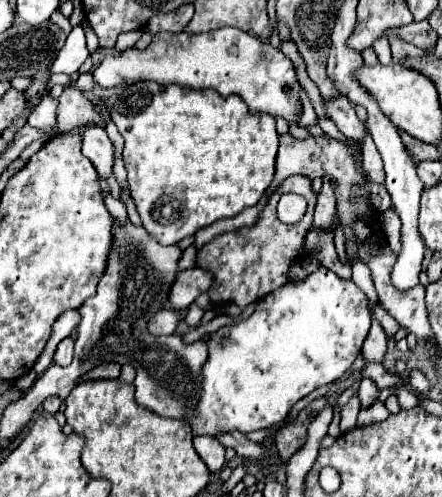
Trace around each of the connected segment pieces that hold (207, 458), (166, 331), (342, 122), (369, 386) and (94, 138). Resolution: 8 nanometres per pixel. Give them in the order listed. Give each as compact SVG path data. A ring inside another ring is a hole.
M194 437L194 449L212 473L220 473L224 467L224 445L214 437Z
M162 309L158 311L154 317L150 317L146 331L150 335L172 335L174 329L180 323L180 313L172 311L172 309Z
M338 97L338 101L326 101L326 111L350 141L362 141L366 137L366 125L356 117L354 105L350 105L346 97Z
M363 378L360 383L358 397L361 402L361 408L372 407L374 401L378 399L378 387L374 385L374 381L370 378Z
M86 127L82 131L82 153L92 161L92 165L96 167L100 179L108 179L112 175L112 169L114 169L114 143L108 139L106 135L106 129L104 127Z

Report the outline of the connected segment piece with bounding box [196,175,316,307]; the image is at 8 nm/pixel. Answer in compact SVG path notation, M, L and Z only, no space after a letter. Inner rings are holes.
M292 175L268 197L268 203L260 211L260 217L254 225L242 227L238 231L222 233L222 235L214 237L210 243L206 243L202 249L198 249L196 265L200 269L212 273L212 277L214 277L212 287L208 289L212 303L214 305L236 303L238 307L246 307L252 301L256 301L258 297L268 295L268 293L276 291L278 287L286 285L290 267L304 253L304 239L306 239L308 231L312 229L314 207L316 207L316 193L312 189L310 179L306 179L302 175ZM282 193L298 193L308 201L306 215L292 227L276 225L276 223L282 223L276 217L276 205L278 205L278 199Z

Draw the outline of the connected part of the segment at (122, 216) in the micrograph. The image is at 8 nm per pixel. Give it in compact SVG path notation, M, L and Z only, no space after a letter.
M104 195L104 201L106 201L106 207L108 207L108 211L110 211L110 215L114 217L114 219L118 219L122 225L128 221L128 213L126 213L126 205L122 203L122 201L118 201L118 199L114 199L112 195Z

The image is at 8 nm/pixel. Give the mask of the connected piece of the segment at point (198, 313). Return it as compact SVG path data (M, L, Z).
M192 305L192 307L188 307L188 311L186 311L184 323L186 323L186 325L190 325L190 327L196 327L196 325L200 323L202 315L204 315L204 311L202 311L198 305Z

